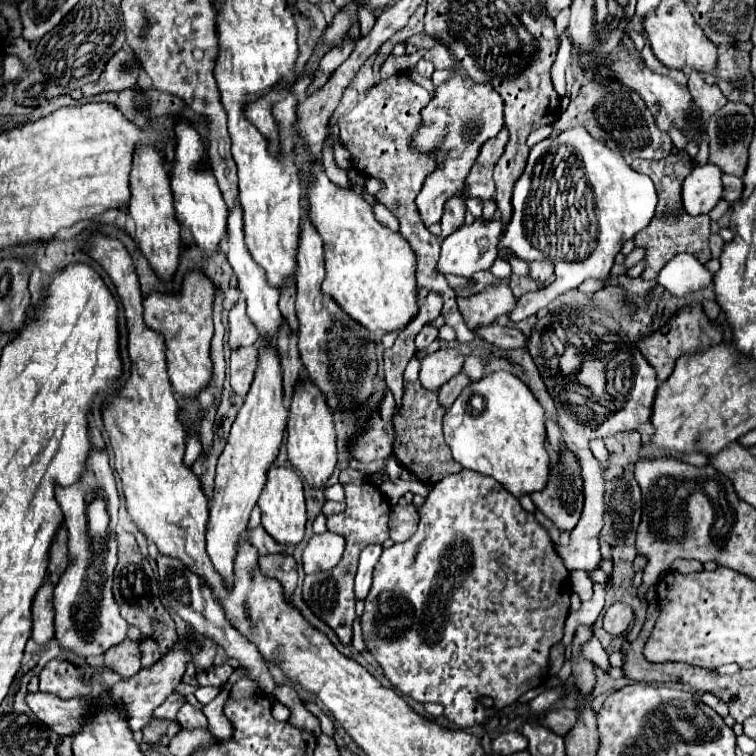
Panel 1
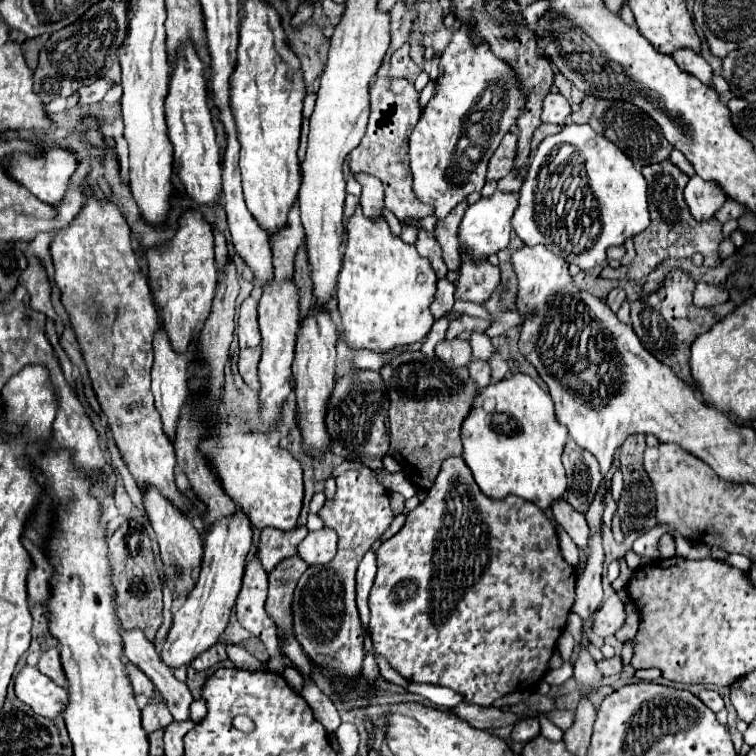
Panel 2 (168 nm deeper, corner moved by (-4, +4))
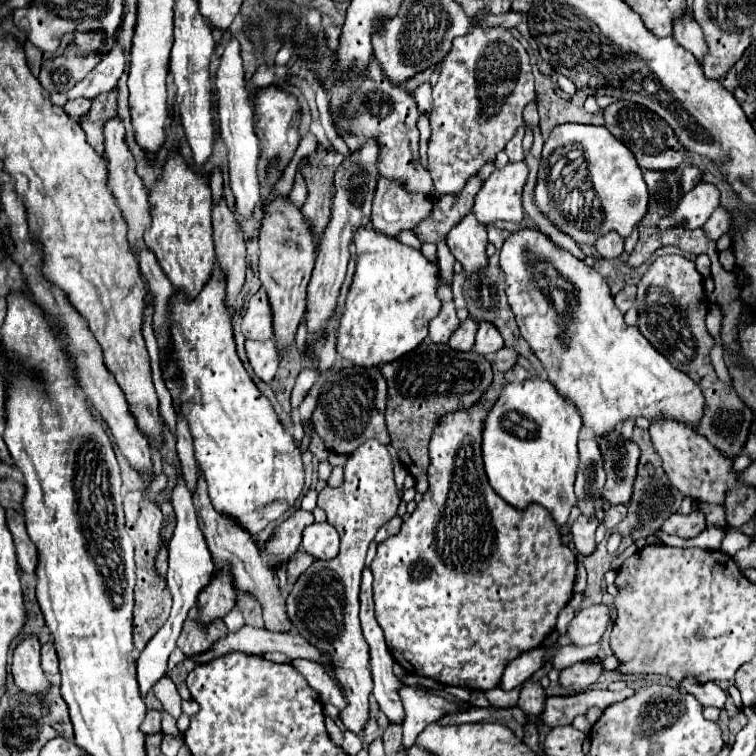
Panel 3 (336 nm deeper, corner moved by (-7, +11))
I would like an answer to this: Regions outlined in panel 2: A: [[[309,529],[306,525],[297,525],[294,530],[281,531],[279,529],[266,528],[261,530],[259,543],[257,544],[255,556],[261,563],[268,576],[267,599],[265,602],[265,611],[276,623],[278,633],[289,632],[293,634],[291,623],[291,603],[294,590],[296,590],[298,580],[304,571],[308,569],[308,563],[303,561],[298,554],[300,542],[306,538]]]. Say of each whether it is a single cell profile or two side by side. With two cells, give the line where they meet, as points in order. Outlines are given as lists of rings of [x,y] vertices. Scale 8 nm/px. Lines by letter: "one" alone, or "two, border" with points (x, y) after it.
A: two, border (297, 554), (284, 558), (267, 574)

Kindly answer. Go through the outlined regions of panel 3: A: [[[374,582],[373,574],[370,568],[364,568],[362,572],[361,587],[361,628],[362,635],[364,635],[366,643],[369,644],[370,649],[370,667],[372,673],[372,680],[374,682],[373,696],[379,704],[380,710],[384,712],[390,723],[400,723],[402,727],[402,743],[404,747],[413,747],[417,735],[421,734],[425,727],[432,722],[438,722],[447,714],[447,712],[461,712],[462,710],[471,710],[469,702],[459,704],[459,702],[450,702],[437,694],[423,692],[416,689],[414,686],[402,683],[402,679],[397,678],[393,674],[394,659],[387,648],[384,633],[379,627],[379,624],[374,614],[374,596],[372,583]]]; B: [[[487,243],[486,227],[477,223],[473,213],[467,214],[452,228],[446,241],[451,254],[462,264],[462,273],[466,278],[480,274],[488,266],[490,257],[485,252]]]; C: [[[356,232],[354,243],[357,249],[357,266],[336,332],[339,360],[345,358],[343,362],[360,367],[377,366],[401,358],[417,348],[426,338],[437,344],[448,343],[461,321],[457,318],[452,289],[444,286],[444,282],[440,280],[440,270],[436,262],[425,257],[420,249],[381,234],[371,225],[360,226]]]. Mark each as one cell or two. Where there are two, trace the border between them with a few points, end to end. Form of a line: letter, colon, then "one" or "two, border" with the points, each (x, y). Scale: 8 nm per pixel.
A: two, border (402, 683), (399, 689), (399, 697), (404, 712), (401, 723)
B: one
C: two, border (439, 278), (437, 295), (441, 305), (438, 312), (428, 323), (427, 337)

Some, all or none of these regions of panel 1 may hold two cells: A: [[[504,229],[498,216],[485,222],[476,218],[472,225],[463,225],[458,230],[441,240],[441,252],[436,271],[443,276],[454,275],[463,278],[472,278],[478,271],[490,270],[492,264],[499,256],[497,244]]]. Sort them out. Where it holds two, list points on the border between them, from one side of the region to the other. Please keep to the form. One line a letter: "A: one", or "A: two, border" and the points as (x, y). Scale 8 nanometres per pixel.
A: one

